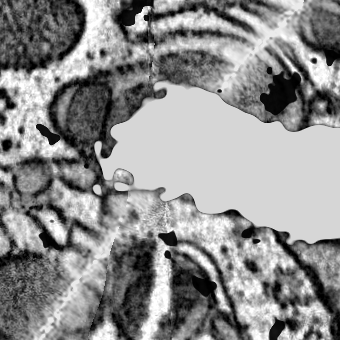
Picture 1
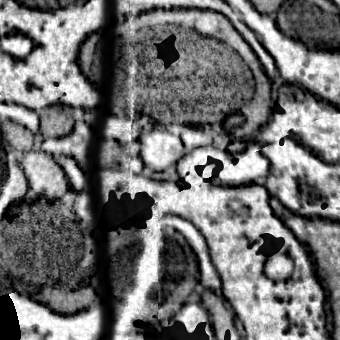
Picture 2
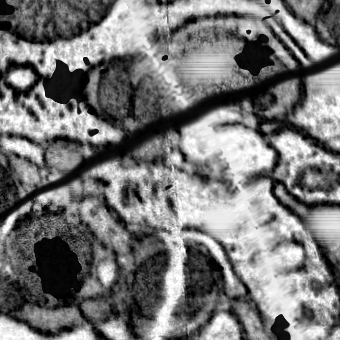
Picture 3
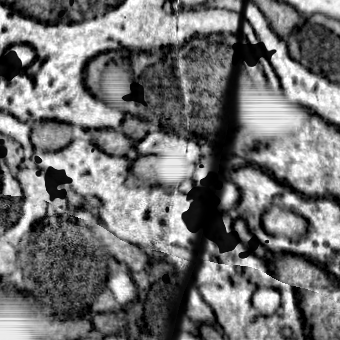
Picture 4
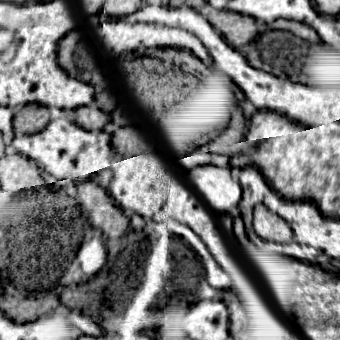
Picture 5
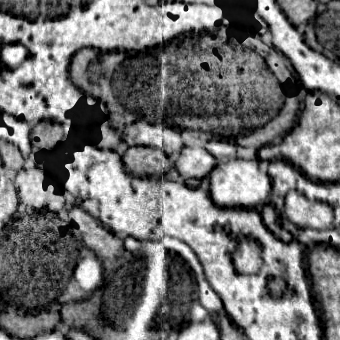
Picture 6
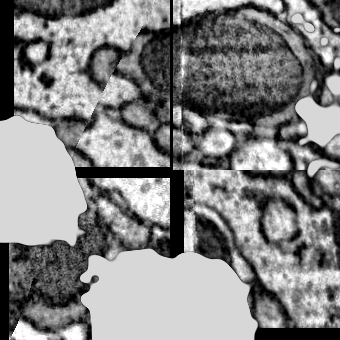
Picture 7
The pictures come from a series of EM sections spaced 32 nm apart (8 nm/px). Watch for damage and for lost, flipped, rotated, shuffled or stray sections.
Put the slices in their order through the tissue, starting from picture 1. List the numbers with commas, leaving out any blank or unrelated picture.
1, 2, 3, 4, 5, 6, 7

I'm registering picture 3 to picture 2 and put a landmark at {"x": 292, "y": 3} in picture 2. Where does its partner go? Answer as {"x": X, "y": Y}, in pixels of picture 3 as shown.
{"x": 329, "y": 7}

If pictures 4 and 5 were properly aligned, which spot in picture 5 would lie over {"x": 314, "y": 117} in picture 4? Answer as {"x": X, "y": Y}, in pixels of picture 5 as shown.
{"x": 285, "y": 119}

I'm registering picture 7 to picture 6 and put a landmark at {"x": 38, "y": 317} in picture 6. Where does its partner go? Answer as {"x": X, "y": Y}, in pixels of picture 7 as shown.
{"x": 65, "y": 306}

